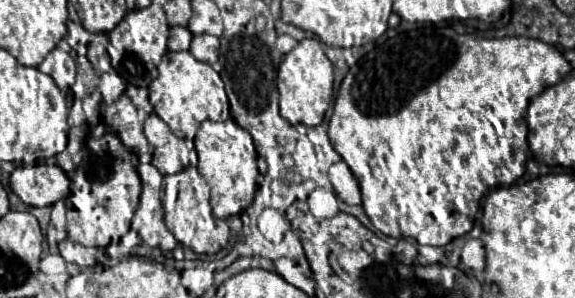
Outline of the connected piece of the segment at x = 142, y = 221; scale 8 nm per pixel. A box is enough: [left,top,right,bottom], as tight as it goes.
[132,164,178,250]

